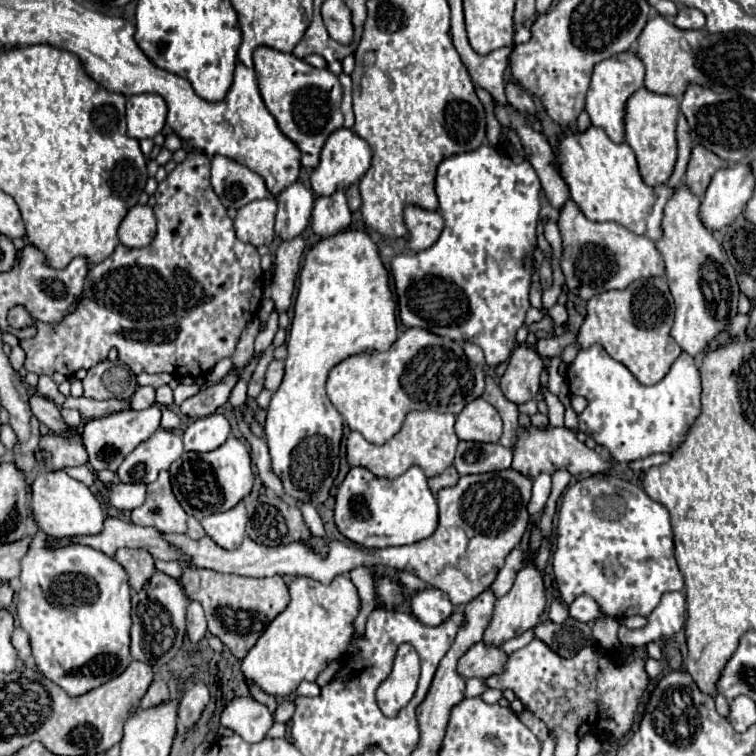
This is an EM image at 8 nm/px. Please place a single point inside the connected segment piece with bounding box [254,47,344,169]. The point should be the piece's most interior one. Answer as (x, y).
(305, 101)

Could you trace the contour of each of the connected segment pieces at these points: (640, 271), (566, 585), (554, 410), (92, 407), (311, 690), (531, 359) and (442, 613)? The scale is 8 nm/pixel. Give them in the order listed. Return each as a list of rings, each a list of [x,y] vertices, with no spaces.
[[[574,201],[566,203],[566,207],[560,211],[558,227],[564,245],[562,271],[566,285],[582,299],[592,299],[594,295],[612,289],[626,289],[636,279],[664,275],[664,259],[652,239],[636,235],[618,223],[590,221]]]
[[[592,475],[568,487],[562,497],[560,511],[556,527],[554,573],[564,603],[570,605],[578,595],[586,593],[596,599],[602,615],[624,619],[630,615],[650,615],[664,593],[684,589],[684,579],[678,571],[678,563],[674,557],[674,535],[670,515],[666,507],[652,501],[642,487],[618,479],[614,475]]]
[[[544,389],[546,403],[548,403],[548,419],[564,419],[564,405],[558,401],[556,395],[552,395],[548,389]]]
[[[68,397],[62,407],[80,411],[80,415],[82,415],[86,421],[90,421],[90,419],[100,419],[100,417],[112,415],[112,413],[116,413],[116,411],[126,411],[126,409],[130,409],[130,405],[128,405],[126,401],[120,401],[120,399],[94,401],[94,399],[86,399],[86,397]]]
[[[303,681],[295,694],[289,695],[286,699],[288,701],[294,701],[296,696],[310,696],[315,697],[318,696],[321,692],[320,686],[316,684],[316,682],[307,682]]]
[[[526,345],[516,347],[510,357],[508,369],[500,379],[500,387],[506,399],[512,403],[532,401],[538,393],[542,369],[544,369],[544,363],[534,349]]]
[[[428,587],[424,591],[418,591],[412,597],[412,613],[424,625],[438,627],[454,613],[454,605],[450,603],[450,599],[448,599],[448,595],[444,591]]]

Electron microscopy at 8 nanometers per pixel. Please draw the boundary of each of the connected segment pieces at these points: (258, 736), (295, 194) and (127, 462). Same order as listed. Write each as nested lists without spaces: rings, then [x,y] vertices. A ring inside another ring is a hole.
[[[240,697],[228,703],[220,721],[248,743],[260,743],[266,739],[270,727],[274,725],[274,717],[268,707],[248,697]]]
[[[294,181],[282,193],[278,193],[276,201],[278,201],[276,235],[280,239],[298,237],[310,221],[310,213],[312,213],[312,205],[314,205],[314,193],[308,187],[304,187],[304,183]]]
[[[158,429],[124,459],[118,467],[118,479],[122,483],[152,483],[162,469],[170,469],[182,451],[184,445],[180,435]]]

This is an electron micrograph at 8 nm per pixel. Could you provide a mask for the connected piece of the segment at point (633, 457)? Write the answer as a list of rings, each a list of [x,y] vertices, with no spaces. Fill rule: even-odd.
[[[592,345],[570,363],[566,383],[574,395],[588,399],[586,409],[578,415],[580,429],[584,431],[586,425],[594,441],[606,447],[618,463],[638,461],[654,453],[674,453],[700,415],[700,373],[686,353],[672,363],[660,383],[648,387],[638,383],[620,361],[604,353],[602,345]],[[594,353],[600,353],[600,359],[594,359]]]

